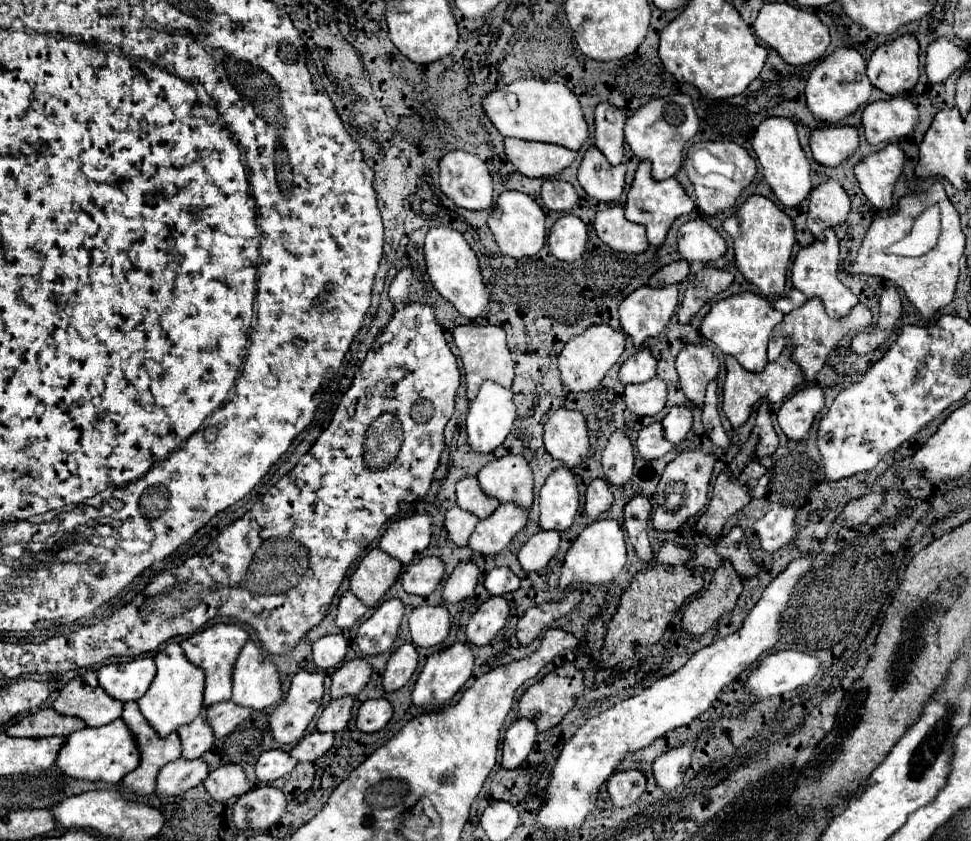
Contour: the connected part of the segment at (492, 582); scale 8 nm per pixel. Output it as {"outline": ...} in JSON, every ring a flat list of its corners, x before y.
{"outline":[[497,567,487,573,485,577,485,589,491,595,507,595,519,589,519,577,507,569,507,567]]}

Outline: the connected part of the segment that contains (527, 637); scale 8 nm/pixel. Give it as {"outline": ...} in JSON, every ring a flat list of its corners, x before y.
{"outline":[[571,591,561,601,555,601,555,603,551,601,551,603,543,603,543,605,527,609,525,615,519,619,517,629,515,629,515,635,517,635,519,643,523,647,527,647,531,641,535,641,541,635,543,627,547,629,551,621,567,617,579,605,579,601,581,601,581,593,579,591]]}

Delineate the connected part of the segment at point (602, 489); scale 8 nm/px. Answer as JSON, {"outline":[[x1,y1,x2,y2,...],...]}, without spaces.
{"outline":[[603,479,591,481,585,493,585,505,583,505,585,515,591,521,595,521,611,507,611,503,613,503,613,493,609,491,609,485]]}

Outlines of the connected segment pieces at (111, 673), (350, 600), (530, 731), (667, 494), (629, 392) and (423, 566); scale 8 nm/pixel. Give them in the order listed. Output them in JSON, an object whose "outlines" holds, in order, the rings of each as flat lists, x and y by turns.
{"outlines":[[[139,657,125,663,109,663,99,669,99,685,119,701,137,701,155,677,151,657]],[[345,591,341,601,339,601,335,623,341,629,349,629,355,623,359,623,365,617,365,613,367,613,367,607,351,591]],[[525,717,515,719,505,733,503,761,501,761,503,767,517,769,533,749,535,737,537,737,537,727,531,719,525,719]],[[689,449,689,451,683,451,675,461,671,461,665,467,663,477,657,485,657,493,655,493,657,509,653,515,653,527,657,531,661,531,661,533,677,531,689,517,697,515,707,505,713,463,715,463,713,455,703,453,699,449]],[[653,377,647,383,625,387,627,409,639,417,657,415,667,401,667,387,659,377]],[[423,557,409,565,403,573,403,589,411,595,427,597,435,591,443,577,443,561,439,557]]]}

